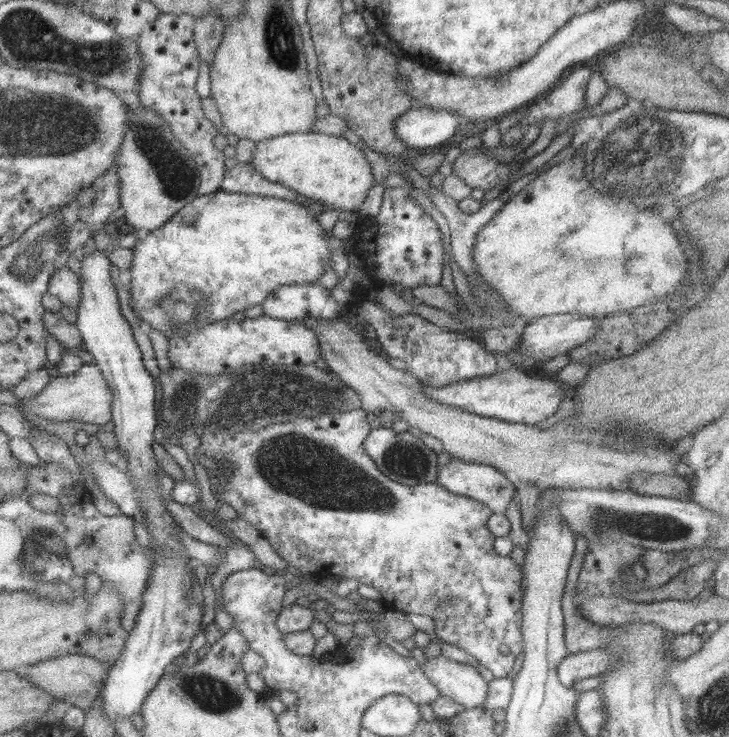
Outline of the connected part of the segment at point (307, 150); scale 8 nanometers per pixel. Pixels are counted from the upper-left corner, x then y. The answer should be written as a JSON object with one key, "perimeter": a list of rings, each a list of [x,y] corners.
{"perimeter":[[[288,133],[255,142],[247,163],[269,182],[278,182],[301,196],[353,214],[357,214],[367,190],[375,184],[359,146],[350,144],[344,137],[329,134]]]}

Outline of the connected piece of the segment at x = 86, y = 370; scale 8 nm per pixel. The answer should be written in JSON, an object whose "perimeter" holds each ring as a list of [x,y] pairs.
{"perimeter":[[[86,359],[75,374],[58,375],[31,399],[19,399],[19,408],[25,410],[25,412],[35,414],[37,418],[45,418],[45,420],[51,420],[51,422],[76,420],[101,427],[102,424],[111,421],[110,408],[112,400],[111,388],[107,386],[99,366]]]}

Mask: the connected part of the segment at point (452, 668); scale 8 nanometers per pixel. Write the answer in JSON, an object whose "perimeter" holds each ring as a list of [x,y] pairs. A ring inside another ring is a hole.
{"perimeter":[[[440,654],[432,659],[425,658],[423,664],[421,664],[421,669],[423,669],[425,677],[435,685],[440,695],[450,698],[457,704],[461,704],[465,710],[481,706],[481,702],[487,696],[488,683],[479,675],[477,668],[475,669],[468,663],[451,661]]]}

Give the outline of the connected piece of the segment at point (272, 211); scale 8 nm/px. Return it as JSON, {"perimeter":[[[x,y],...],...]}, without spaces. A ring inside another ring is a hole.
{"perimeter":[[[215,191],[211,194],[197,195],[191,202],[188,202],[183,208],[177,210],[171,218],[165,221],[163,226],[139,234],[139,240],[135,243],[132,250],[131,266],[129,268],[132,310],[139,318],[145,329],[154,328],[162,332],[167,338],[173,335],[185,335],[186,331],[199,329],[203,325],[215,323],[215,321],[229,319],[235,312],[243,312],[249,306],[259,306],[265,300],[265,296],[270,296],[273,290],[281,284],[311,284],[321,277],[328,265],[332,265],[329,257],[329,243],[325,238],[326,231],[315,221],[312,212],[299,205],[299,203],[287,201],[285,199],[260,197],[254,194],[229,193],[225,191]]]}

